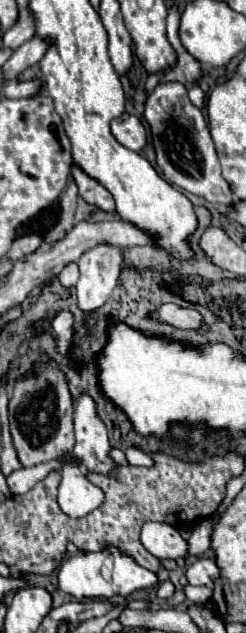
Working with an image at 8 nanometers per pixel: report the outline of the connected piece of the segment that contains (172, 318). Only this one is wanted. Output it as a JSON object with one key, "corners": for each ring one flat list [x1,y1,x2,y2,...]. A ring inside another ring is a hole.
{"corners":[[163,303,155,311,151,311,147,317,157,319,159,323,173,325,175,329,191,329,191,331,205,331,203,315,193,307,181,307,175,303]]}

